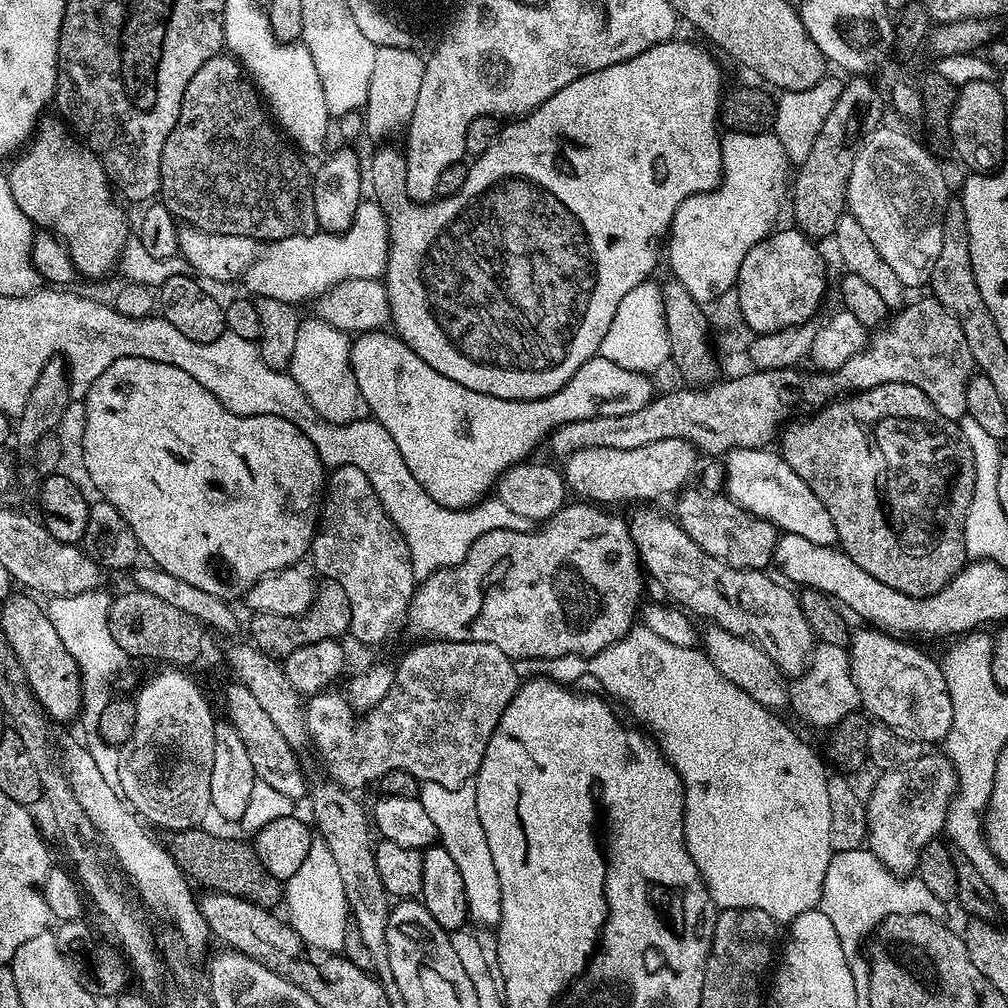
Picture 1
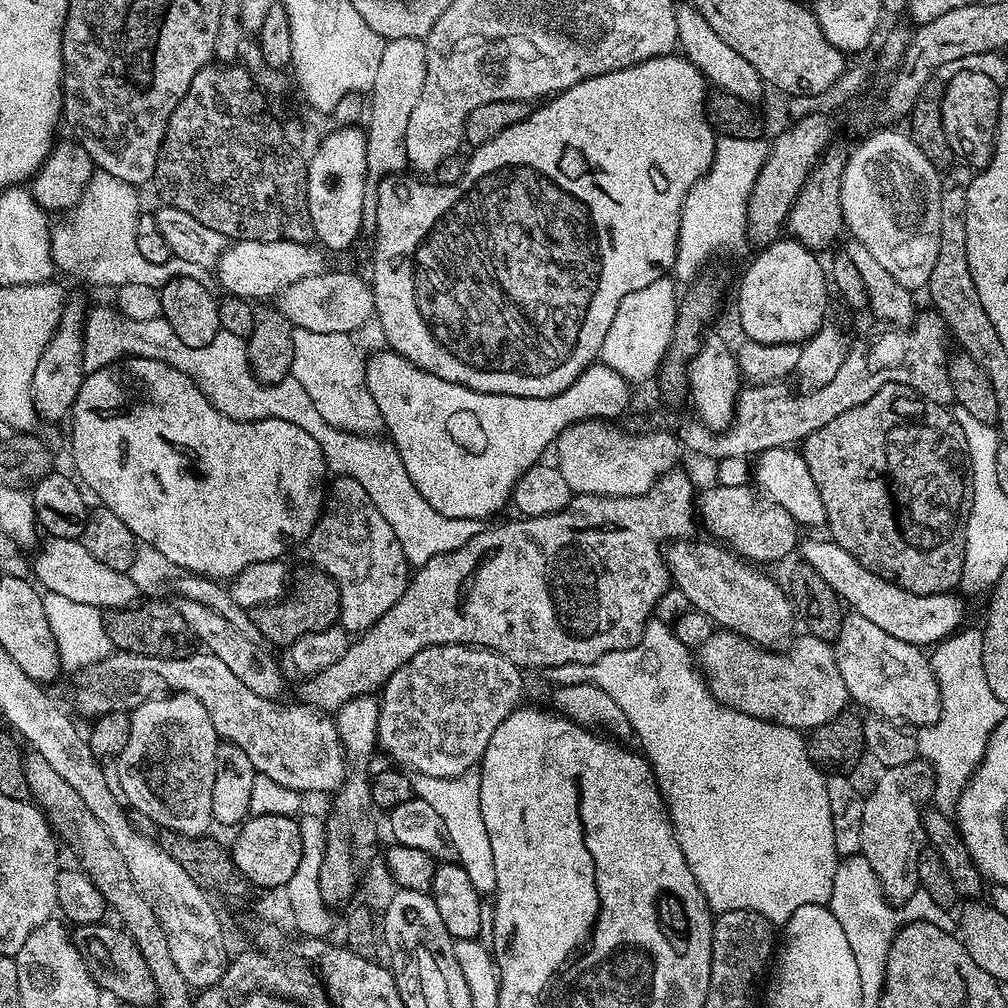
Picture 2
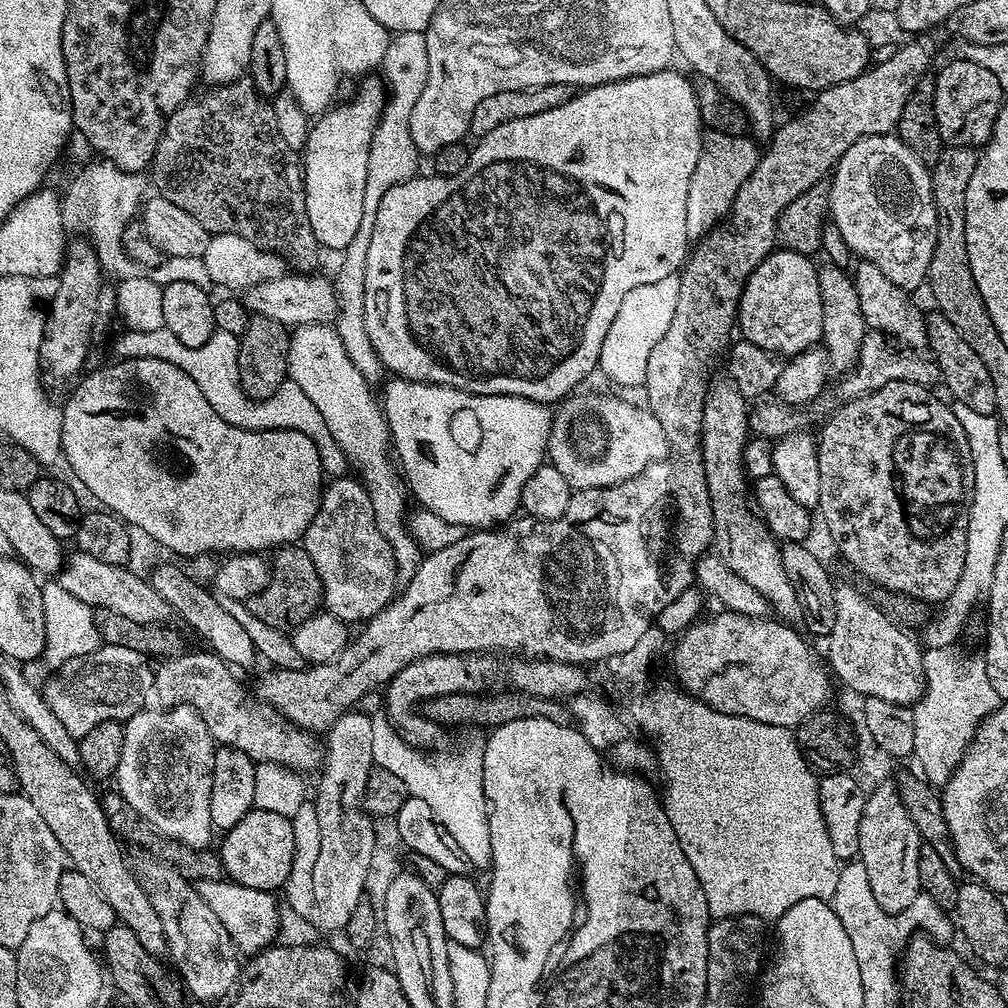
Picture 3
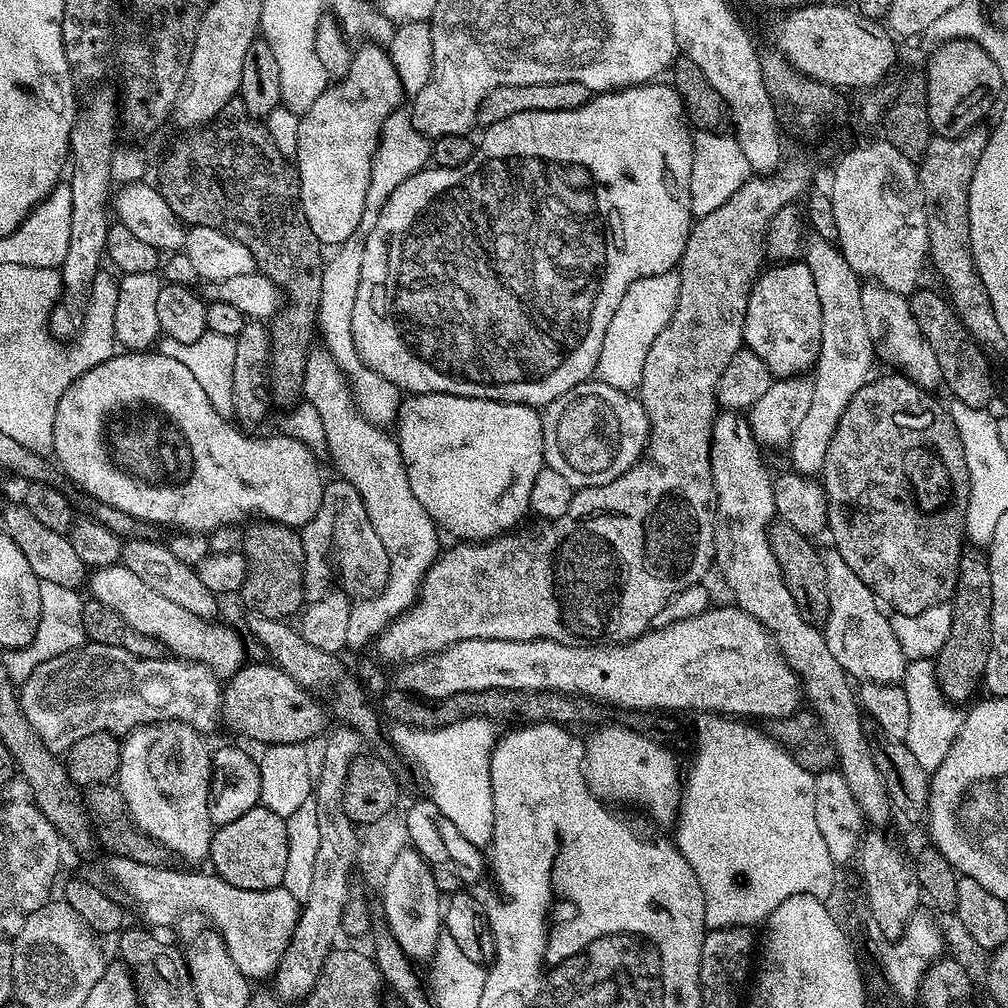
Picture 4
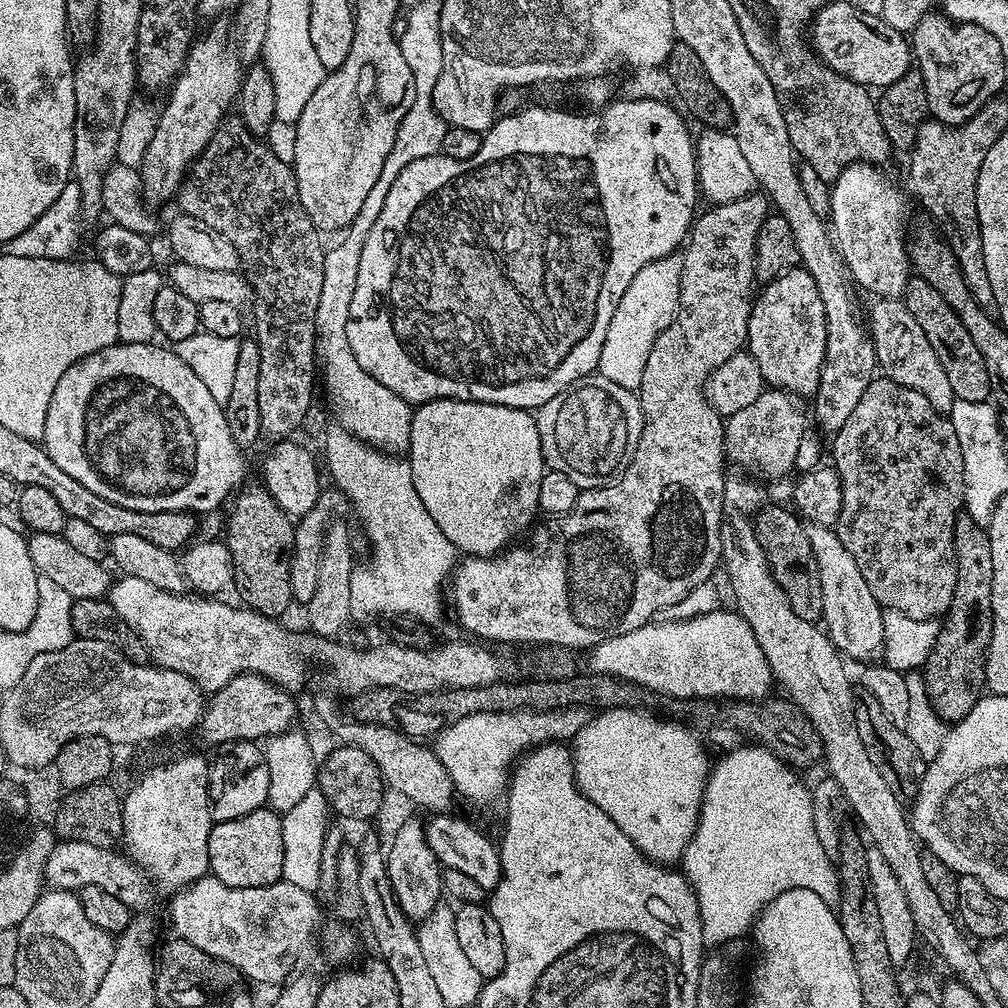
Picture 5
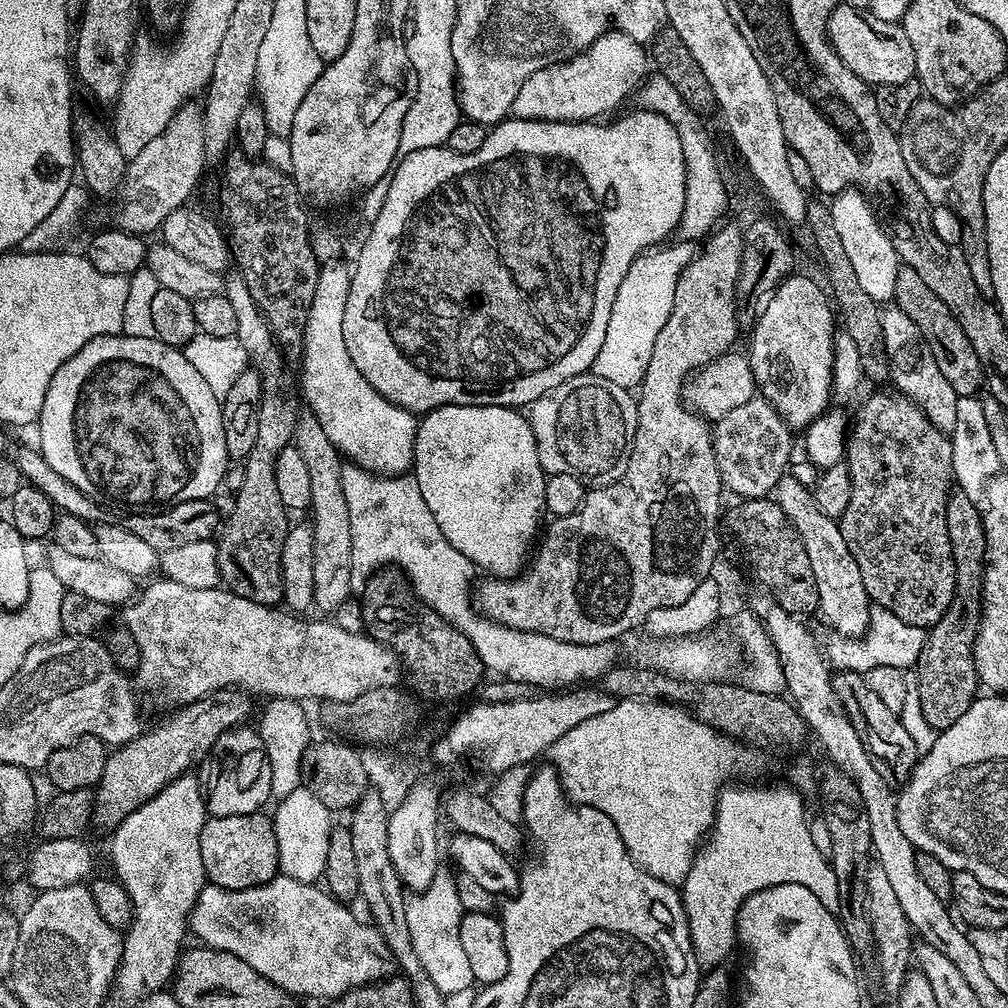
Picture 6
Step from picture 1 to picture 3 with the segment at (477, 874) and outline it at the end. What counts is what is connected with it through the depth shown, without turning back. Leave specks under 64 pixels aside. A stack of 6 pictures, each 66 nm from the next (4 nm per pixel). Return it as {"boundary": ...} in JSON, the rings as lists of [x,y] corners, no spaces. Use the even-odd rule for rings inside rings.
{"boundary":[[[383,707],[371,709],[372,725],[376,735],[377,749],[388,748],[386,767],[390,774],[402,778],[406,782],[409,796],[422,798],[434,810],[434,818],[450,834],[454,834],[454,842],[462,849],[462,854],[471,862],[473,869],[487,869],[492,862],[490,850],[490,826],[488,825],[488,801],[484,798],[482,782],[482,762],[484,749],[479,743],[464,744],[457,752],[448,752],[445,756],[427,756],[427,751],[413,746],[403,740],[388,717]]]}

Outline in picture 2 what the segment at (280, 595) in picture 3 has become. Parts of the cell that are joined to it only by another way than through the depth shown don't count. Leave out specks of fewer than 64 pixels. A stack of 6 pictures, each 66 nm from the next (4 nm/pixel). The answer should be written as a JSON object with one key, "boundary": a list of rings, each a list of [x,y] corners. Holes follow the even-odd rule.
{"boundary":[[[307,567],[300,568],[297,572],[295,569],[294,587],[290,594],[285,595],[274,604],[263,604],[251,609],[254,626],[265,641],[269,640],[269,642],[267,641],[269,645],[284,644],[284,646],[290,646],[298,638],[311,632],[331,628],[340,620],[340,591],[338,586],[321,568]]]}

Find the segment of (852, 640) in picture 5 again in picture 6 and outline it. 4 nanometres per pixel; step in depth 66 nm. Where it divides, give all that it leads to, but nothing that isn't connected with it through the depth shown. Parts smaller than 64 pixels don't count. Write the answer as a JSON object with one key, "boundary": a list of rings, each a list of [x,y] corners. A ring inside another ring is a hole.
{"boundary":[[[785,474],[777,482],[774,499],[786,514],[786,518],[790,518],[794,530],[798,530],[802,546],[806,546],[810,566],[814,569],[814,582],[818,586],[819,615],[824,615],[836,634],[841,637],[863,637],[868,630],[870,601],[866,586],[862,586],[862,573],[858,571],[858,562],[854,562],[854,554],[850,554],[850,546],[846,546],[846,538],[842,538],[839,523],[820,511],[809,485],[795,480],[791,474]]]}

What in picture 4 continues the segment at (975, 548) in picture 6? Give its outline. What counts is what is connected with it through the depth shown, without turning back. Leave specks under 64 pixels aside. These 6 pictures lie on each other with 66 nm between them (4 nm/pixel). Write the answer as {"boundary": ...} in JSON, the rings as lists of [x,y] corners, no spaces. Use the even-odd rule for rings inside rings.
{"boundary":[[[968,551],[960,558],[958,582],[951,600],[952,616],[949,637],[934,658],[938,685],[953,704],[966,701],[984,675],[992,638],[992,579],[987,559]]]}

